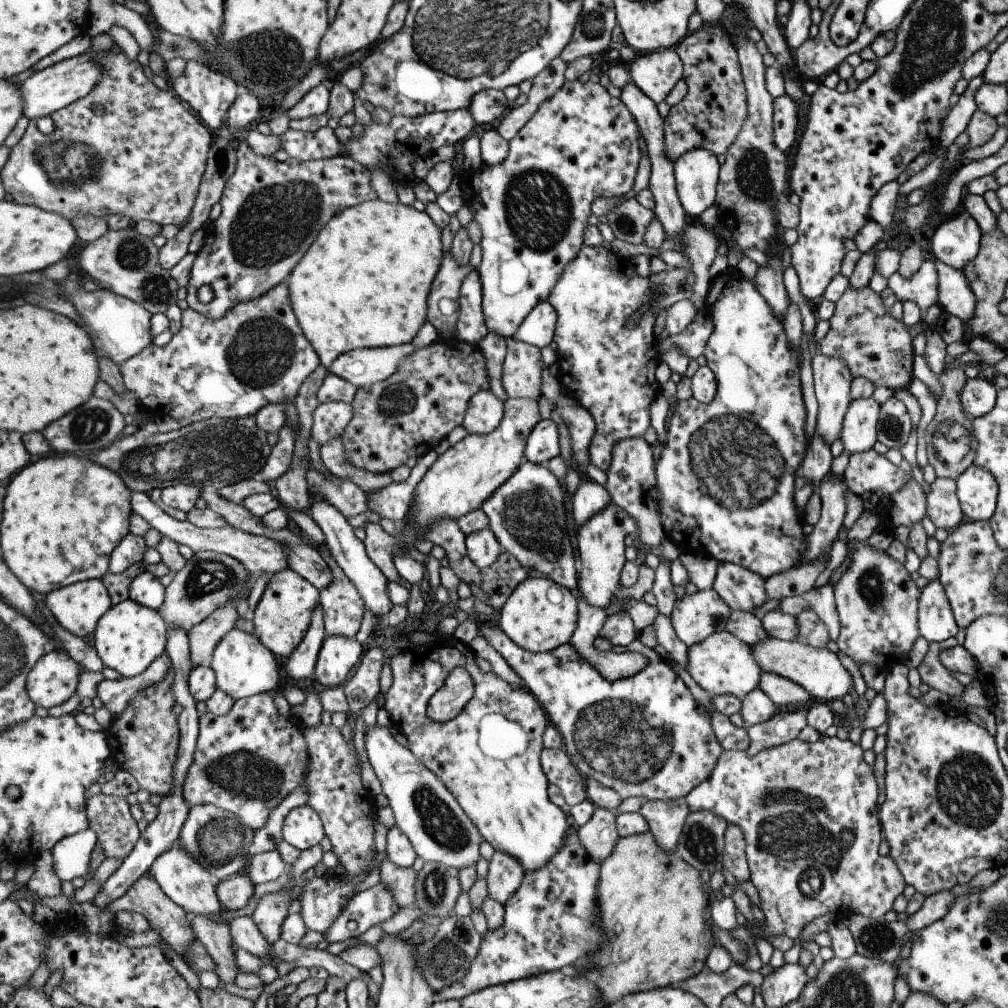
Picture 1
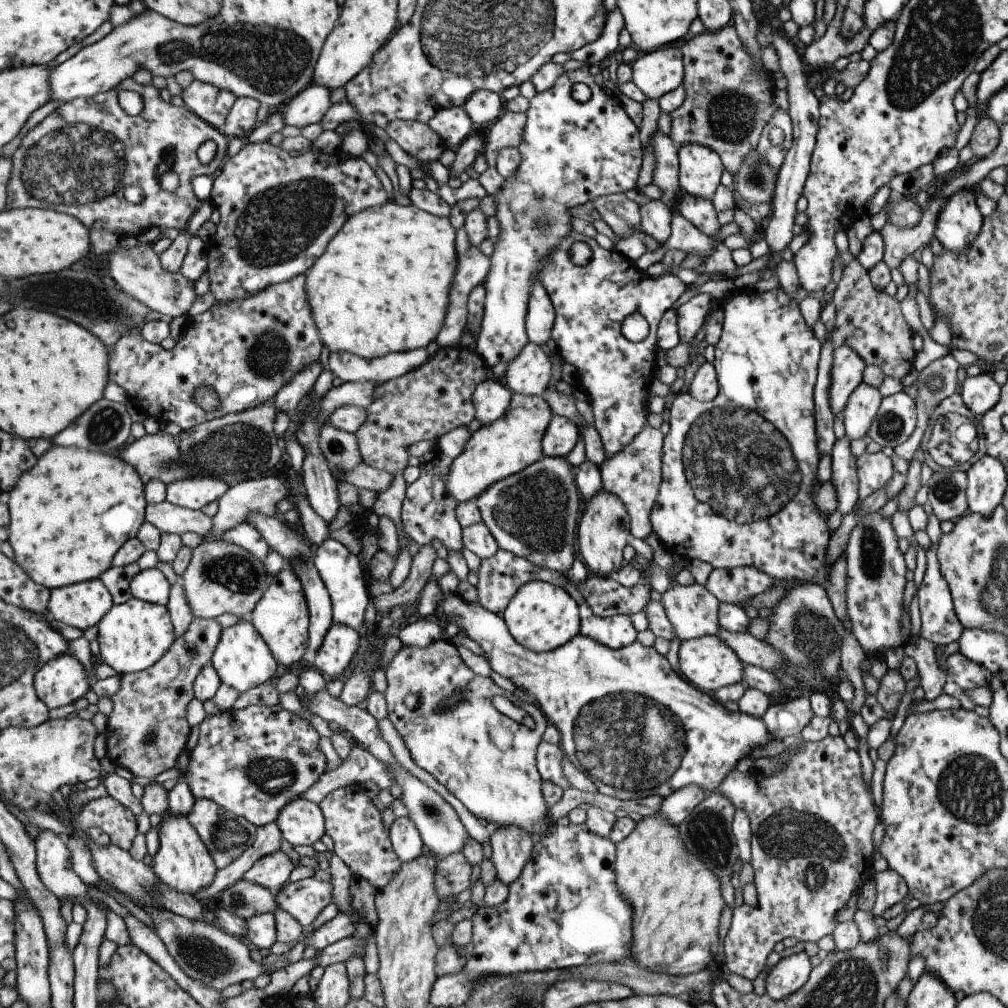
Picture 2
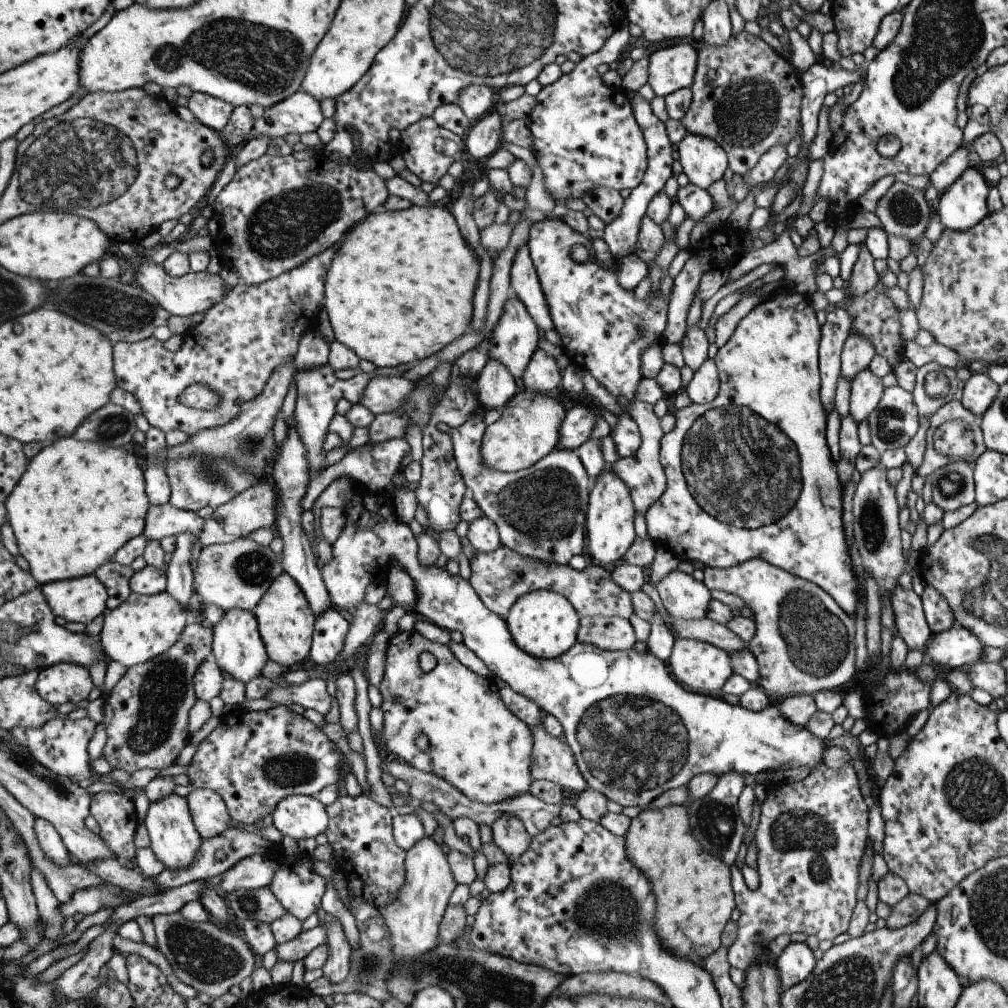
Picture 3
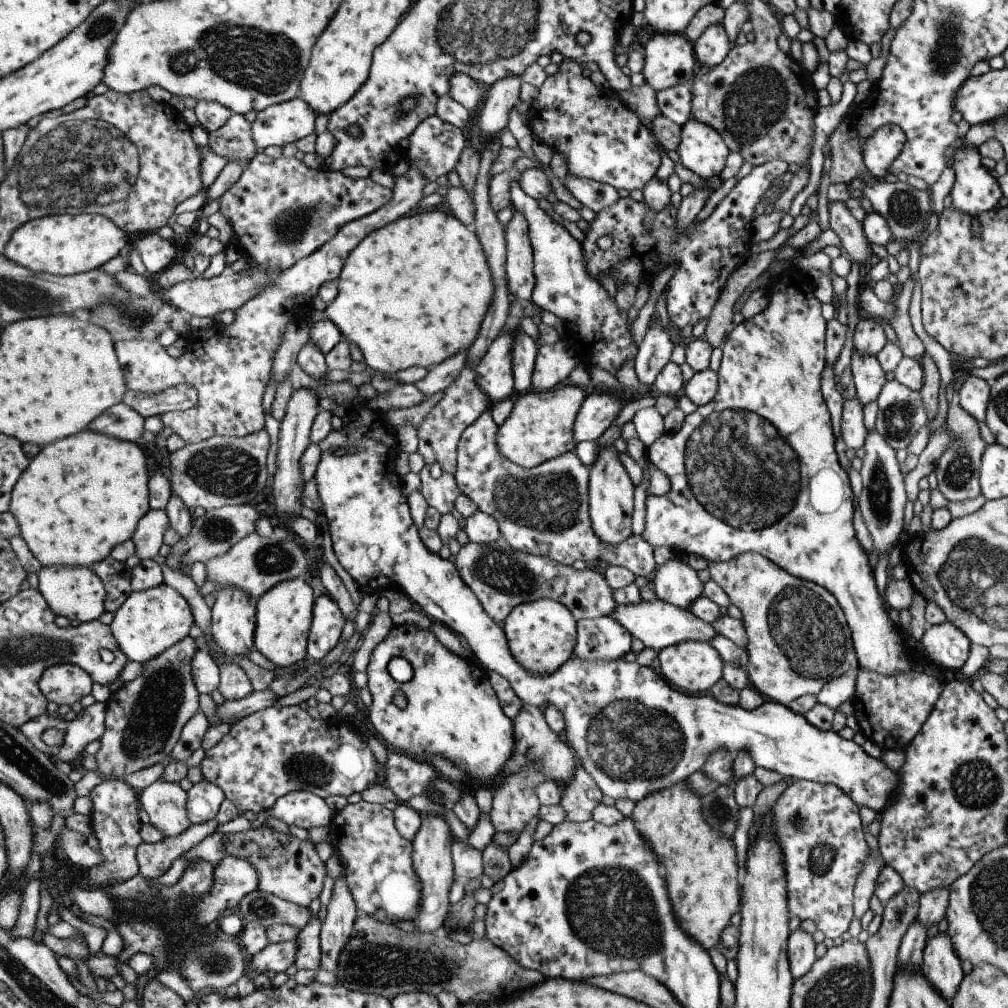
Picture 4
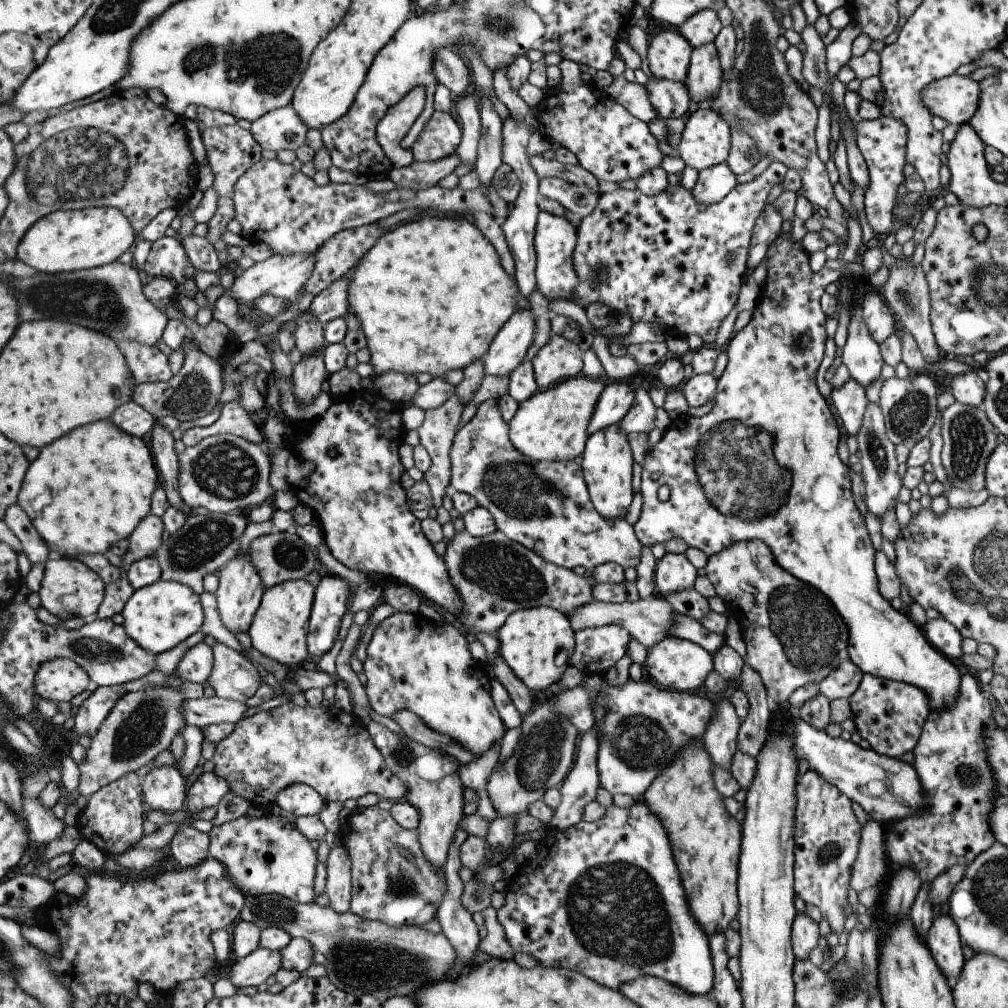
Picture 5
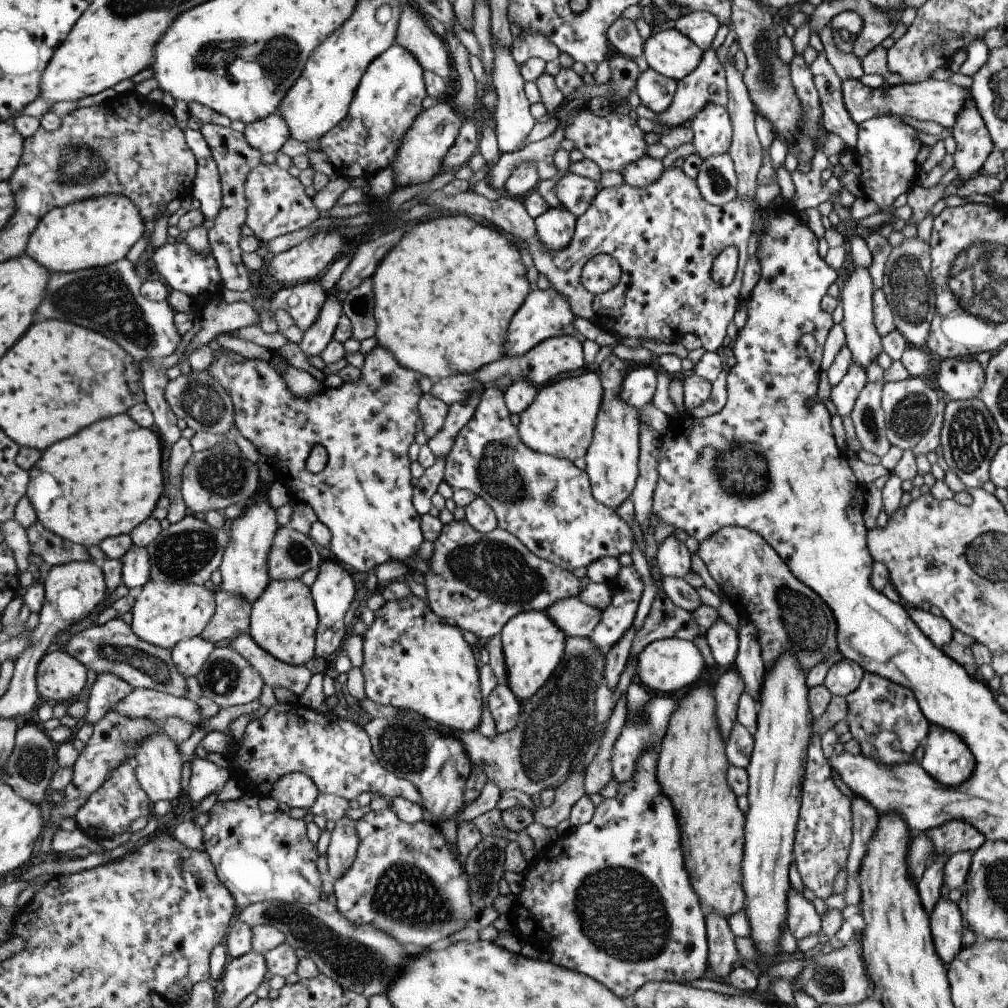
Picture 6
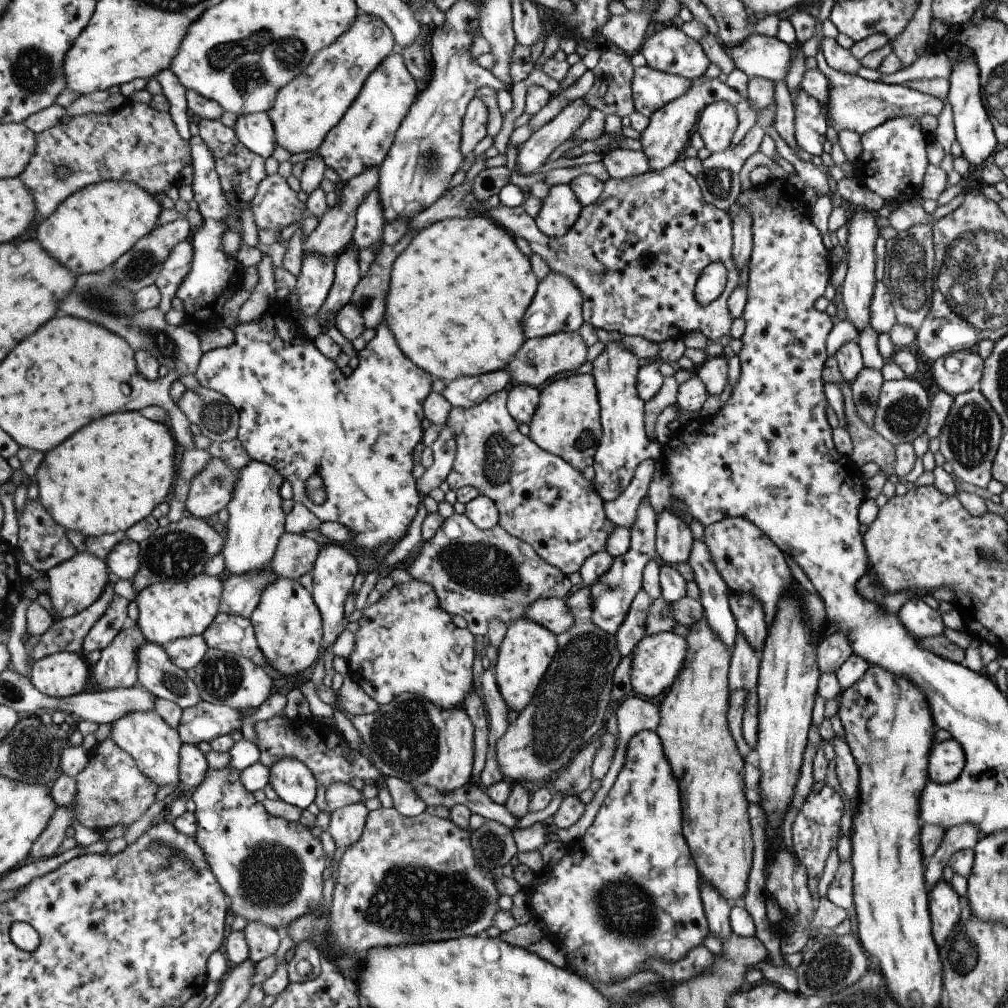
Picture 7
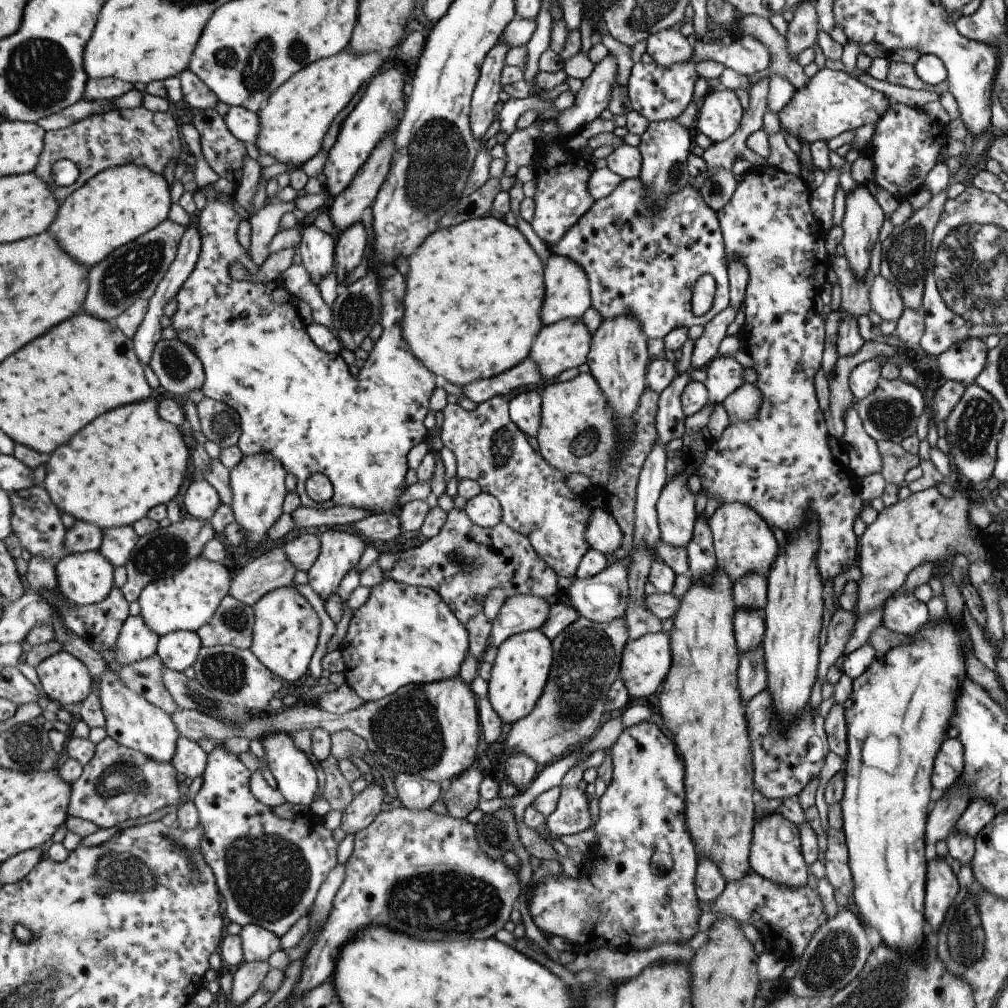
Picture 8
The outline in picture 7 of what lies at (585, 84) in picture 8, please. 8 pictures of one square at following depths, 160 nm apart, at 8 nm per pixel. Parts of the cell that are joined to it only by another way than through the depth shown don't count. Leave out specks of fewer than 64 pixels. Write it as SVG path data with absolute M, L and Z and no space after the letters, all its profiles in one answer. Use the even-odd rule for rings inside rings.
M584 98L572 100L547 124L541 126L539 130L534 130L524 143L517 146L516 159L519 171L516 172L529 175L533 170L537 170L545 163L545 159L554 148L571 138L583 120L587 120L592 109Z

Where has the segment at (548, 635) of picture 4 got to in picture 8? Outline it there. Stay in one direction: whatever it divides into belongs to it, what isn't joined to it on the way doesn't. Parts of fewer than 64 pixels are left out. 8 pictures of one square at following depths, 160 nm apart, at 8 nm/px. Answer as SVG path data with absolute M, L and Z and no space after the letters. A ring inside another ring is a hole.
M539 629L517 633L506 638L497 648L486 682L486 696L493 712L504 724L511 726L527 716L543 692L552 663L550 640Z

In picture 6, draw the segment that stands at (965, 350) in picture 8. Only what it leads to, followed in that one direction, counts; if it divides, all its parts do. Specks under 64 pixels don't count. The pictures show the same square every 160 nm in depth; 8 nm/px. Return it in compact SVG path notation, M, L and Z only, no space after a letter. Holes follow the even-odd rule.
M973 358L972 360L943 359L937 364L937 388L945 394L944 401L965 401L977 397L984 382L984 370Z

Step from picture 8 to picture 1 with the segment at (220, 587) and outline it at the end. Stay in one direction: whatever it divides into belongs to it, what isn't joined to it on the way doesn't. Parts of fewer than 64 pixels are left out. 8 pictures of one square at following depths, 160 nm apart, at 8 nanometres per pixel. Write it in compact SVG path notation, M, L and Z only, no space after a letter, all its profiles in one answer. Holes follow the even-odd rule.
M130 599L114 605L113 609L101 618L93 635L93 646L105 667L117 671L121 677L134 678L144 674L157 658L166 653L168 632L168 623L161 616L160 610L141 606Z

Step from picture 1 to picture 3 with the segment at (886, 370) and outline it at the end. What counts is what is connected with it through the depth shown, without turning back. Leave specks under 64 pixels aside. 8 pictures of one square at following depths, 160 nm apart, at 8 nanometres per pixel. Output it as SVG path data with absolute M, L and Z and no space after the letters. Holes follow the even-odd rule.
M861 243L857 260L855 260L855 264L853 264L851 269L851 276L843 286L846 297L841 305L843 305L843 310L851 318L849 334L853 334L853 336L859 334L859 336L863 336L863 340L871 342L873 352L875 352L874 356L881 356L883 360L887 360L889 368L893 370L893 366L897 366L899 360L904 357L902 353L904 342L901 334L899 334L899 328L901 328L899 316L897 316L899 312L885 294L875 290L875 286L879 283L879 278L875 273L872 261L869 252L865 250L865 246Z

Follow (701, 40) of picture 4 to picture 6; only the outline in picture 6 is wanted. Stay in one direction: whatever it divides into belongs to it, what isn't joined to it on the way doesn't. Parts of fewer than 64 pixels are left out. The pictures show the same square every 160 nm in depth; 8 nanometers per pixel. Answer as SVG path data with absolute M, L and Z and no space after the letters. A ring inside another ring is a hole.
M707 49L701 54L699 64L689 72L687 77L676 82L677 89L669 104L669 108L665 112L657 115L657 122L673 128L673 126L680 126L687 124L691 118L698 114L706 105L721 105L726 107L726 80L724 70L719 64L715 52L712 49Z

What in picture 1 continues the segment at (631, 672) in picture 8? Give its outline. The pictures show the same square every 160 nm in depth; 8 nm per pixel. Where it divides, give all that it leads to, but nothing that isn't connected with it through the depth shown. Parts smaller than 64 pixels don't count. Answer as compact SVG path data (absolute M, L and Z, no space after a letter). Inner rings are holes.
M719 628L695 646L689 647L687 653L687 674L710 697L732 695L733 698L741 700L745 694L758 688L762 671L751 654L751 648L723 628Z

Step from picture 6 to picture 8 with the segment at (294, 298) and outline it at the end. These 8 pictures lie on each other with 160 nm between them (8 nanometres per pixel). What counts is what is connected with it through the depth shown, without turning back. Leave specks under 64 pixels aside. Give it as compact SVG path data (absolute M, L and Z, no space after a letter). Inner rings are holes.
M313 222L301 226L301 231L302 241L297 252L303 260L302 264L318 284L327 273L335 271L337 239Z

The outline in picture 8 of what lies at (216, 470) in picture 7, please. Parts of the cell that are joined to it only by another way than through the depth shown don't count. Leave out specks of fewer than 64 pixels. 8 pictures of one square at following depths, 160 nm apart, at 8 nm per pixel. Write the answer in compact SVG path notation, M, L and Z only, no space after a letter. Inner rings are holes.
M197 477L182 495L182 504L188 516L210 521L221 504L219 492L204 478Z

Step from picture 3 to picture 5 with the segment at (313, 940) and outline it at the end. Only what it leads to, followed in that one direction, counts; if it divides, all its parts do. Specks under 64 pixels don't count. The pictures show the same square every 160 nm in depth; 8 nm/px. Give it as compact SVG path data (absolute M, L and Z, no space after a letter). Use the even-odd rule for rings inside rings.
M260 947L248 957L237 959L231 967L229 980L236 988L243 986L261 986L269 980L269 976L277 974L282 968L282 954L280 951L272 951Z

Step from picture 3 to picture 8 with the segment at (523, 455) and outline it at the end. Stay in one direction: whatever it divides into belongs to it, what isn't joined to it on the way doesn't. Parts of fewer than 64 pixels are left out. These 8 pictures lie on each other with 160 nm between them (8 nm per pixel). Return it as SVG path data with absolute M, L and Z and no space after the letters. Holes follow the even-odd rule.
M579 373L568 381L549 384L540 393L540 425L534 437L541 458L564 475L573 472L584 474L592 486L598 485L606 491L608 513L615 519L622 534L619 548L611 554L603 555L607 567L627 557L632 548L636 482L643 461L656 439L654 416L657 401L658 394L644 386L632 414L632 439L624 452L612 460L612 455L618 448L614 412L589 373Z

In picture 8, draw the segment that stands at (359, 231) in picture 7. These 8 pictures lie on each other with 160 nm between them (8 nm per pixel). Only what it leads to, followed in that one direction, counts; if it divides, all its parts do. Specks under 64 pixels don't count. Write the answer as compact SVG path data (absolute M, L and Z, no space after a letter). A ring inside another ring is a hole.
M211 185L204 186L202 191L205 193L207 198L207 203L205 207L196 216L196 221L200 226L200 232L202 234L202 251L197 261L195 270L188 276L185 284L181 287L179 294L176 296L177 308L176 312L170 318L171 327L176 331L176 337L181 342L187 344L194 349L194 351L200 356L202 363L204 364L204 369L206 372L206 381L204 384L203 392L205 392L207 397L221 401L222 403L232 406L242 418L242 435L240 436L239 448L243 451L244 456L254 455L257 453L271 453L274 457L277 457L284 465L288 472L292 472L295 476L298 476L298 493L300 494L302 505L308 507L315 507L319 510L321 509L331 509L333 507L338 507L341 505L352 506L359 509L372 510L374 514L377 513L395 513L399 510L399 496L403 495L405 490L409 488L409 468L407 466L407 454L409 450L413 448L416 444L420 442L427 442L430 437L429 426L425 426L425 418L429 418L429 401L432 400L432 393L435 390L436 385L440 380L436 375L432 373L409 350L408 343L404 341L403 331L401 330L400 324L403 321L404 314L404 294L405 294L405 283L404 278L399 274L397 269L393 265L387 265L386 263L377 263L372 256L372 244L373 244L373 207L369 206L368 210L365 212L362 221L368 230L368 250L367 258L368 262L371 262L371 267L374 271L380 275L380 303L381 303L381 316L380 316L380 326L382 328L379 338L374 341L372 351L366 361L366 366L362 370L362 376L356 377L349 372L349 366L347 362L343 360L341 354L329 354L324 350L321 350L308 331L308 323L299 312L298 309L298 299L291 294L291 291L285 287L285 284L281 279L271 281L268 283L258 283L250 281L237 281L233 280L229 276L229 264L233 262L241 262L244 268L249 270L251 273L257 274L260 265L252 259L249 249L243 248L241 242L237 240L237 228L241 224L241 216L233 210L233 201L235 200L234 195L223 196L222 193L217 195L217 192L211 188ZM315 473L323 473L325 476L332 480L334 486L334 495L329 502L320 503L313 500L309 496L308 490L306 489L306 482L309 480L310 476Z

